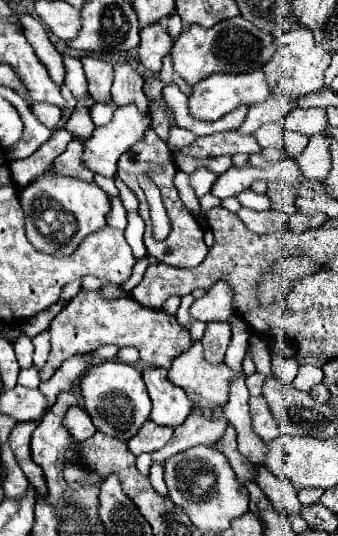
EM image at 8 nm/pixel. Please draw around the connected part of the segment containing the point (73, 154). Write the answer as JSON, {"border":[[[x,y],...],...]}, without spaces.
{"border":[[[81,140],[69,142],[67,150],[53,160],[49,172],[59,172],[59,174],[65,174],[69,178],[93,182],[93,174],[81,162],[81,154],[83,154],[83,142]]]}

